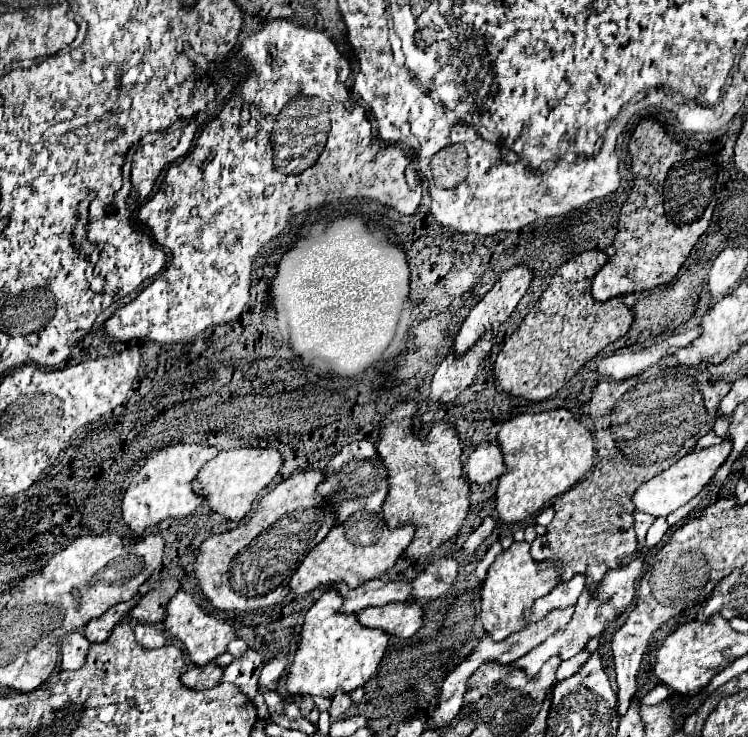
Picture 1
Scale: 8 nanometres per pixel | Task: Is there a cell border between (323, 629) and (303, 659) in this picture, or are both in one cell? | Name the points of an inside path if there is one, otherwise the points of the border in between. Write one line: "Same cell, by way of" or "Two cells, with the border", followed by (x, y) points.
Same cell, by way of (310, 644)

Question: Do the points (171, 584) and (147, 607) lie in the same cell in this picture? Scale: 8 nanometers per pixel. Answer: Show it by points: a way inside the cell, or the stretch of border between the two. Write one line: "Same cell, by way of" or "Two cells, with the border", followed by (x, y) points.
Same cell, by way of (158, 594)

